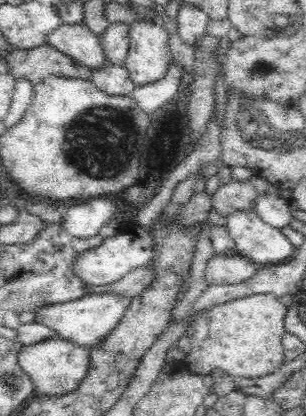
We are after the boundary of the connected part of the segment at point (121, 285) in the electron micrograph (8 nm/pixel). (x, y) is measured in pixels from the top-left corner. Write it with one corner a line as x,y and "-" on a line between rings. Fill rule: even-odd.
147,264
131,270
123,278
111,282
111,284
101,284
99,286
86,285
85,294
90,295
107,292
135,297
137,294
141,294
153,282
153,271
151,270
153,270
153,267

